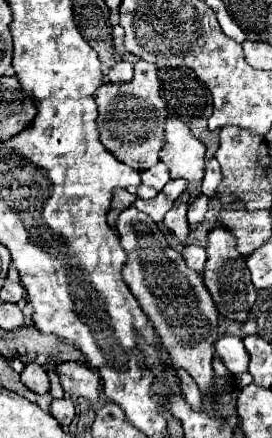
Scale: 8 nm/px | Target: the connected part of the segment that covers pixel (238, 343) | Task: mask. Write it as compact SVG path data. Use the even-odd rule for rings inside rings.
M223 336L217 340L217 346L215 346L217 354L221 356L223 364L227 366L227 370L231 374L239 374L239 372L245 372L247 370L247 364L249 364L249 354L243 346L243 340L239 336Z

